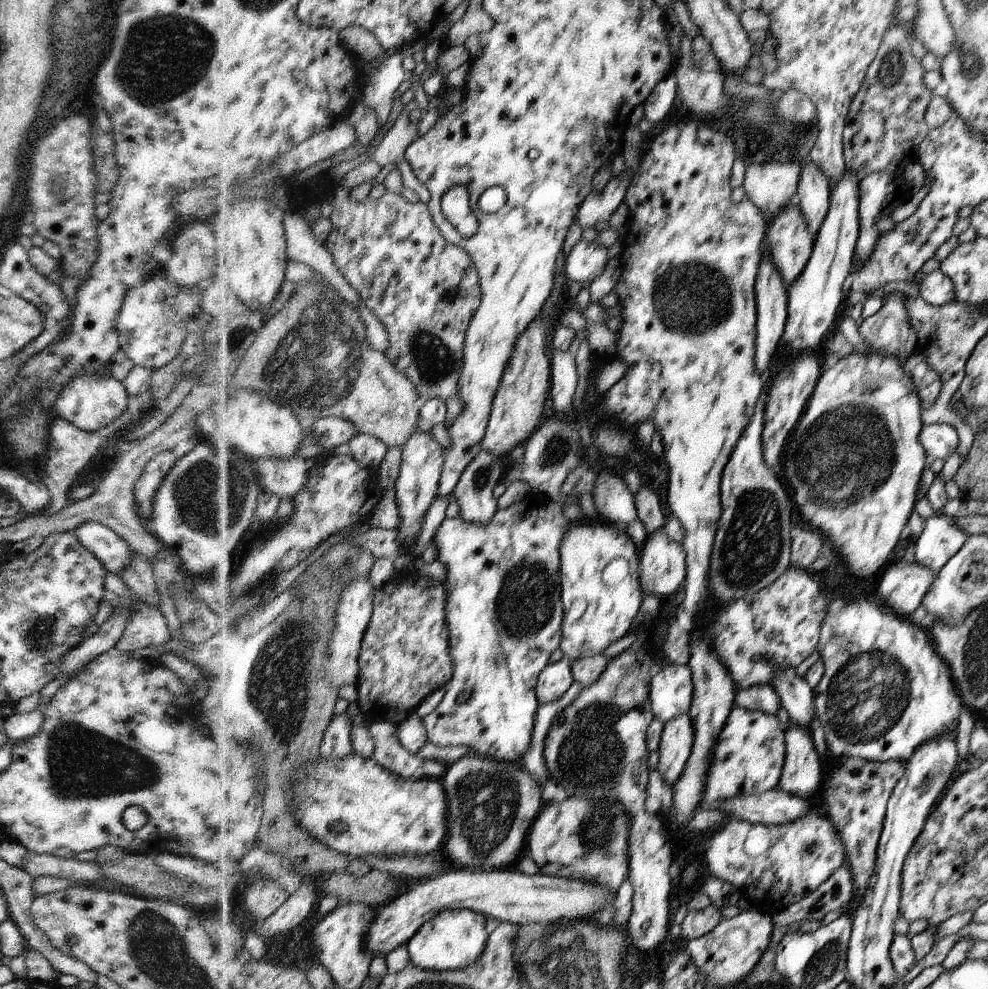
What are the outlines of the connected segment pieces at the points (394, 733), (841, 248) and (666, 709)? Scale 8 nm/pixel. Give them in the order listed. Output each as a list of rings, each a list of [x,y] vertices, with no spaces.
[[[377,721],[369,729],[377,742],[374,758],[382,766],[408,780],[422,774],[426,759],[414,756],[414,753],[403,745],[399,736],[399,724],[393,721]]]
[[[845,172],[831,192],[831,201],[820,232],[816,236],[812,256],[798,280],[788,287],[787,321],[781,336],[780,355],[801,355],[802,351],[814,351],[824,334],[836,320],[838,306],[842,304],[842,284],[852,272],[860,238],[860,177]]]
[[[670,663],[660,669],[650,683],[653,716],[663,723],[689,712],[692,706],[693,673],[688,665]]]

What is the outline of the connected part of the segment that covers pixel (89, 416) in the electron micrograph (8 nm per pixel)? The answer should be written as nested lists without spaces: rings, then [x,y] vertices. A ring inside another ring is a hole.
[[[110,371],[106,375],[80,375],[63,387],[55,404],[55,412],[80,430],[95,433],[125,413],[129,397],[124,384],[117,381]]]

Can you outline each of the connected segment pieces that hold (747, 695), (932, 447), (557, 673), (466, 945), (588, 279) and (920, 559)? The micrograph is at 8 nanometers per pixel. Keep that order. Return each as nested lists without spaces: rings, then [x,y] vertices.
[[[768,683],[736,689],[735,705],[745,709],[776,715],[781,702],[775,688]]]
[[[932,423],[921,430],[921,444],[931,461],[954,454],[958,446],[957,430],[948,423]]]
[[[566,658],[548,664],[536,683],[539,703],[557,701],[569,690],[573,680],[572,664]]]
[[[450,909],[432,917],[409,942],[413,966],[418,966],[426,972],[440,972],[461,971],[473,965],[484,954],[488,944],[485,922],[486,918],[481,913],[470,909]]]
[[[580,239],[570,252],[565,254],[563,272],[569,282],[574,280],[588,285],[604,270],[607,259],[607,248],[596,241]]]
[[[932,515],[914,546],[914,562],[936,573],[962,548],[965,532],[951,515]]]

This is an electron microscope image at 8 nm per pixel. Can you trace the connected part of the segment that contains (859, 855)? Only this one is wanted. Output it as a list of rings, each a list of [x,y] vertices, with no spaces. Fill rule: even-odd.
[[[848,757],[838,768],[825,773],[823,795],[828,817],[845,846],[845,860],[851,870],[856,897],[861,899],[876,866],[876,849],[883,829],[887,804],[905,765],[898,761],[879,763],[860,757]]]

